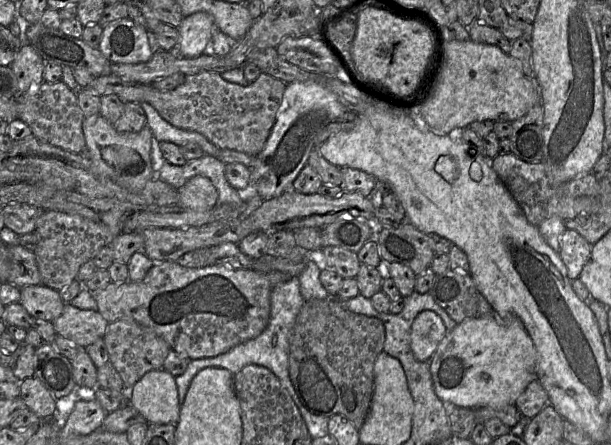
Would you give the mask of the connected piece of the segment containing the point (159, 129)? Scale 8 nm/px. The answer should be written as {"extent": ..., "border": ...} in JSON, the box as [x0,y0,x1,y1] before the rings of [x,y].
{"extent":[140,102,220,158],"border":[[[147,102],[141,103],[140,106],[146,114],[147,124],[157,143],[171,142],[178,146],[182,146],[192,142],[199,145],[206,155],[216,158],[219,156],[220,148],[210,142],[202,134],[172,126]]]}

